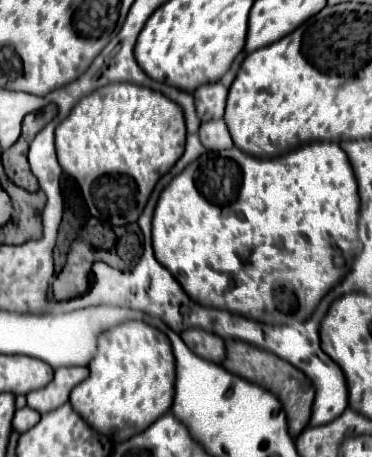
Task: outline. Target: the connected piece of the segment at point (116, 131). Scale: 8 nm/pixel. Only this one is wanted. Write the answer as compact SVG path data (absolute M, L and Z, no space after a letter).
M130 82L108 84L84 96L72 108L68 118L62 120L56 128L56 152L62 170L78 182L90 214L110 226L124 226L138 220L156 182L182 156L184 144L186 144L186 124L182 108L176 106L176 102L172 102L170 98L166 98L162 92Z

